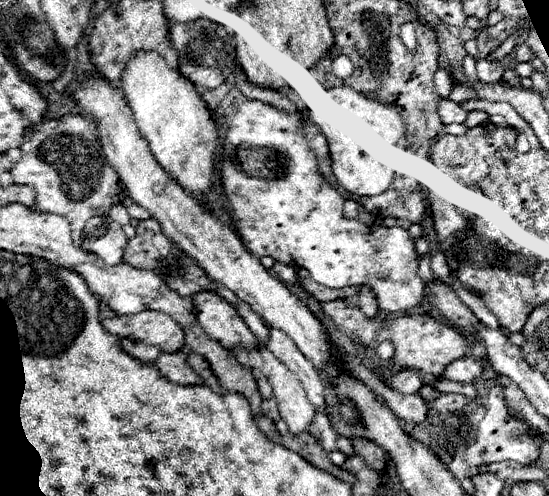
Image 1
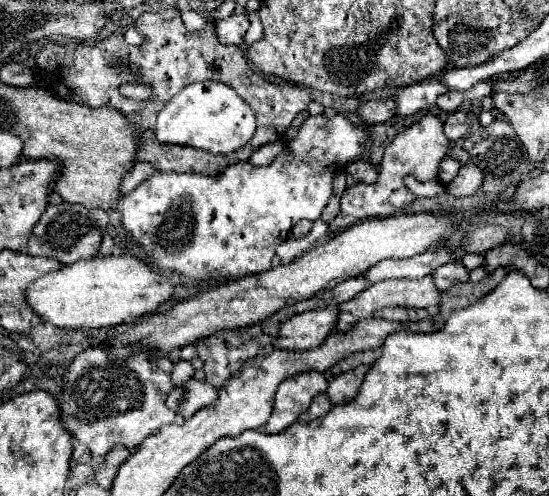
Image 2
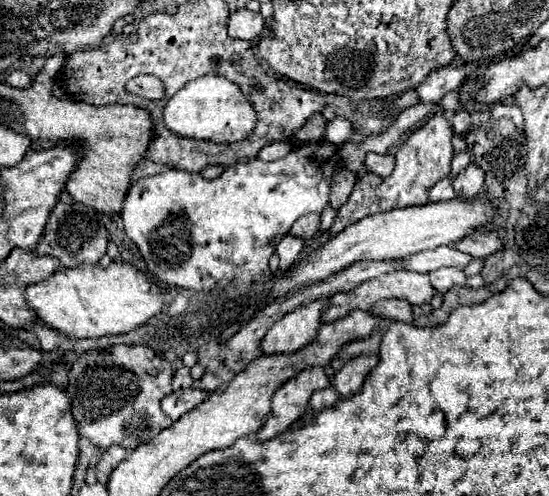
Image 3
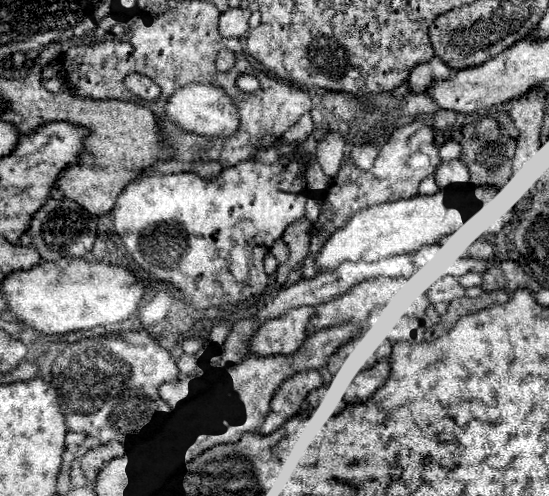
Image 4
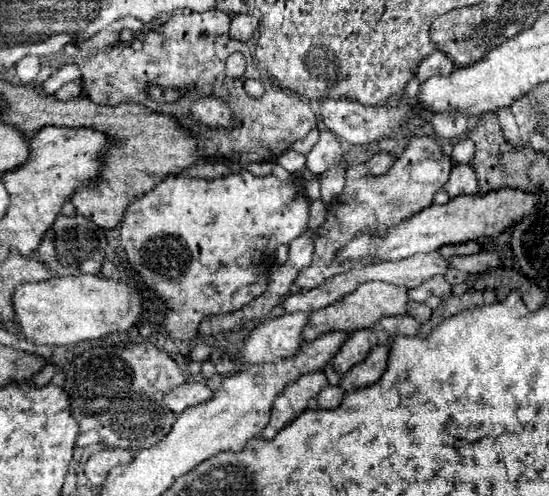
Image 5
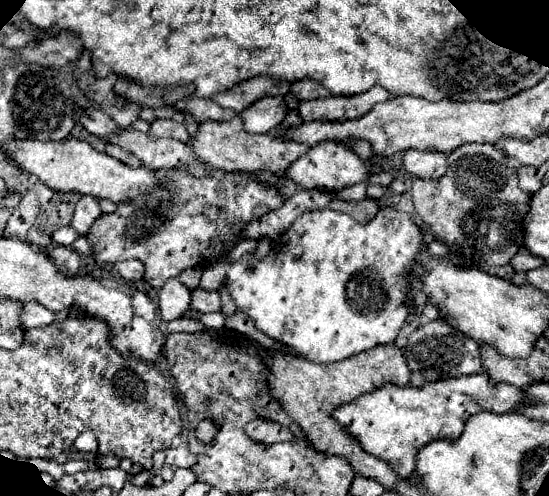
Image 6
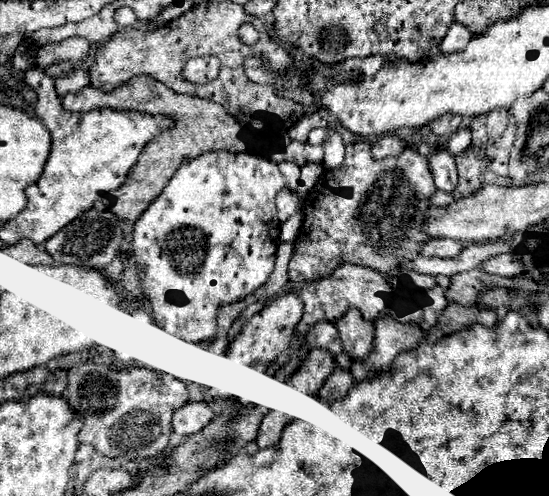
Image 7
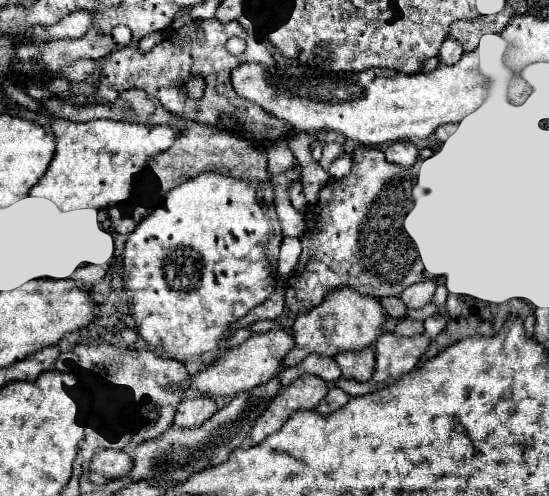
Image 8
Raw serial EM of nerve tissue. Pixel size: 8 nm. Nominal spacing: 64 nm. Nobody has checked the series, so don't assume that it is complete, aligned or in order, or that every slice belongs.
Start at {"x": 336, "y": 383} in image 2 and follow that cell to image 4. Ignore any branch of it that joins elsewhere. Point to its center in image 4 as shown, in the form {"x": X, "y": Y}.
{"x": 367, "y": 382}

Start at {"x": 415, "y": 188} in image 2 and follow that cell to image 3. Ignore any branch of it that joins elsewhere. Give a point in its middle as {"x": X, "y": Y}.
{"x": 444, "y": 190}

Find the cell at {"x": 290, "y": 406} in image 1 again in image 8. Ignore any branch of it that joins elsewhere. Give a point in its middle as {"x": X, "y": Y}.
{"x": 347, "y": 321}

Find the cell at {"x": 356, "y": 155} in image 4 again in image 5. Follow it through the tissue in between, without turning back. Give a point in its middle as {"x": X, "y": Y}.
{"x": 379, "y": 165}

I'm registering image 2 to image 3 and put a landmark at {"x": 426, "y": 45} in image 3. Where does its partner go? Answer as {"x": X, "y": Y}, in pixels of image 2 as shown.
{"x": 416, "y": 50}

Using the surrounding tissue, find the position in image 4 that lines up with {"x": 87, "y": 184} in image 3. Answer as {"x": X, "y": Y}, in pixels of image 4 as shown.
{"x": 73, "y": 178}

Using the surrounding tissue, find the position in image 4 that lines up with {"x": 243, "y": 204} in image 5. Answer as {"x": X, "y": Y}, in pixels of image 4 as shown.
{"x": 238, "y": 197}

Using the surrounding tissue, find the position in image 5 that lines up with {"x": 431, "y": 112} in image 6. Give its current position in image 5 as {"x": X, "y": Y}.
{"x": 213, "y": 447}

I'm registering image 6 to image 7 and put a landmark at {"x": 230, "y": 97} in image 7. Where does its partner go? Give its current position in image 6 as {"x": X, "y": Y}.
{"x": 250, "y": 391}

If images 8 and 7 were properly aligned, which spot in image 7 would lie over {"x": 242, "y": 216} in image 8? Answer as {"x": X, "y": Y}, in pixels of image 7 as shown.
{"x": 247, "y": 198}

